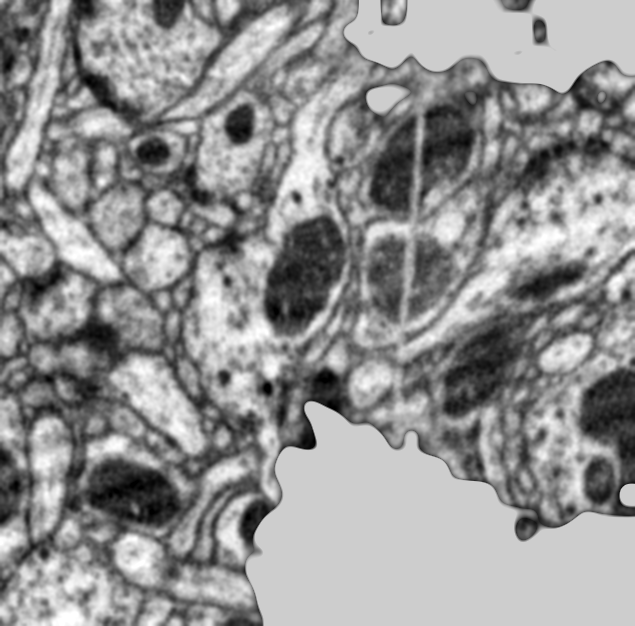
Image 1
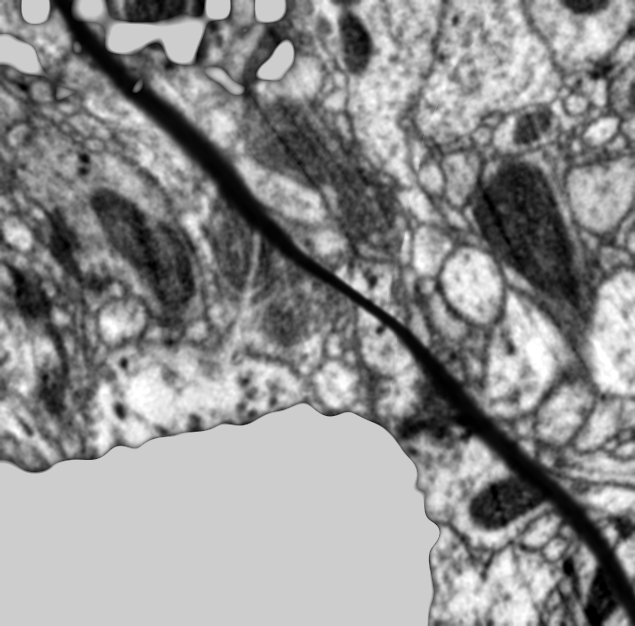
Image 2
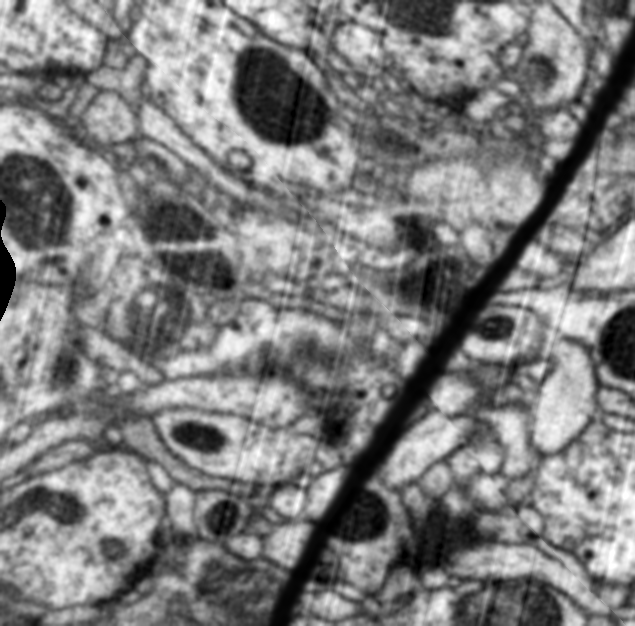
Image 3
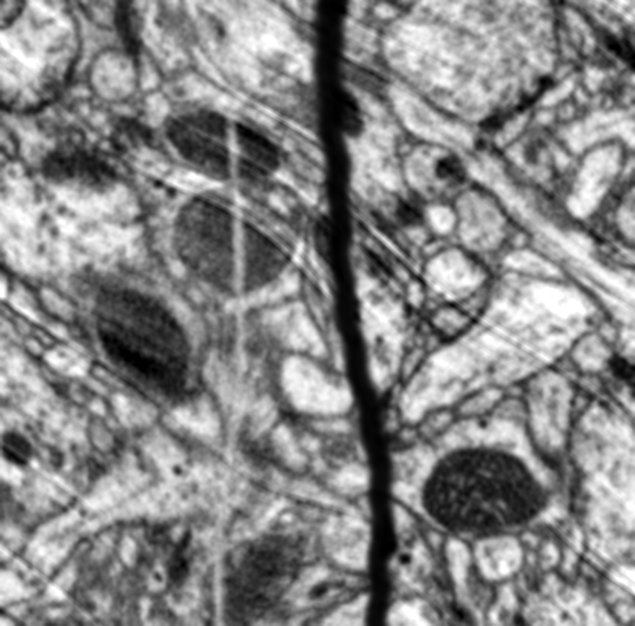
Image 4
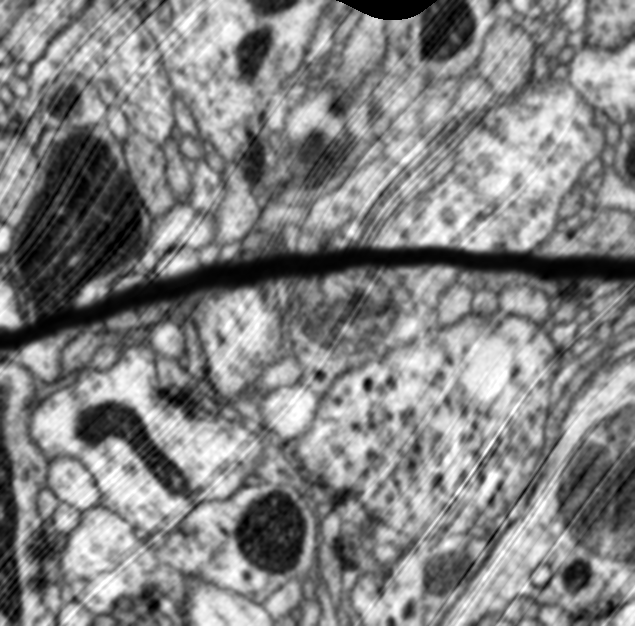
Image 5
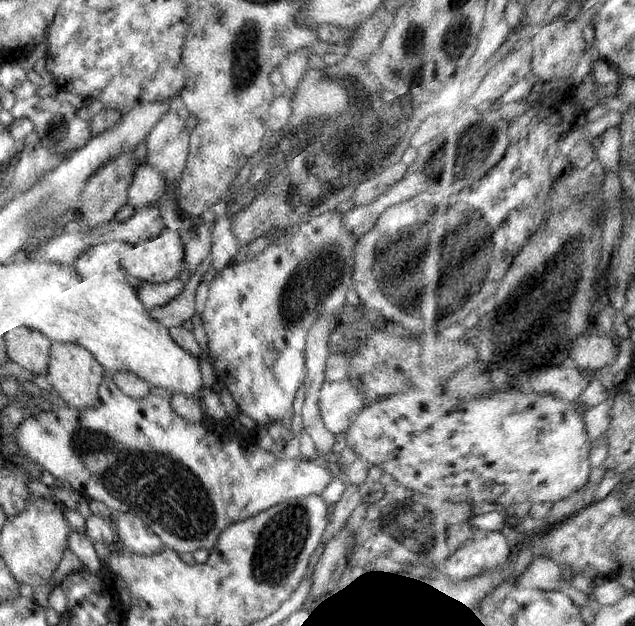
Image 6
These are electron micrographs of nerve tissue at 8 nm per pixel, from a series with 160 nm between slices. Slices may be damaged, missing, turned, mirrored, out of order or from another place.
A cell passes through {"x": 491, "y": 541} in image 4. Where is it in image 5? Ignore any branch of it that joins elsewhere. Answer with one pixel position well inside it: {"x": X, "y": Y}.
{"x": 66, "y": 478}

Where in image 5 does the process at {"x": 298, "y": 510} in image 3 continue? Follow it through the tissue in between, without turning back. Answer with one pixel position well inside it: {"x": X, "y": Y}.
{"x": 177, "y": 175}

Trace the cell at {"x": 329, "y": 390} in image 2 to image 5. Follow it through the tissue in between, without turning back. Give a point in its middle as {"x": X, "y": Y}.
{"x": 287, "y": 413}

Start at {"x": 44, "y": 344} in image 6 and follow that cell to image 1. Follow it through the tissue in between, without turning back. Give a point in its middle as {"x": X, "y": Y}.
{"x": 9, "y": 335}

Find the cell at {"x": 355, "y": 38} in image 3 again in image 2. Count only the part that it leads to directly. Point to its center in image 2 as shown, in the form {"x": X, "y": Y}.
{"x": 118, "y": 321}

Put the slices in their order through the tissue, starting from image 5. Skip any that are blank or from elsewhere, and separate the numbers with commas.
5, 2, 6, 4, 1, 3

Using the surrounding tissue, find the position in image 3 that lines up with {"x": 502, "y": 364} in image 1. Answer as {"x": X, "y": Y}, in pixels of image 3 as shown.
{"x": 360, "y": 111}

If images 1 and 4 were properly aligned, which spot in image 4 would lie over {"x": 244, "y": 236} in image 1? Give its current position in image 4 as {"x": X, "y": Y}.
{"x": 361, "y": 255}

